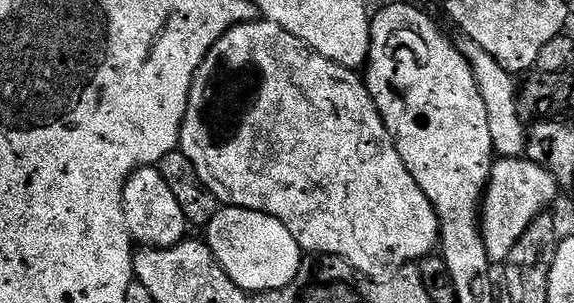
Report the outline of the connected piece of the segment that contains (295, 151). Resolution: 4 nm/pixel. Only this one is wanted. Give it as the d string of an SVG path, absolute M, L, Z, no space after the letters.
M258 19L231 27L218 39L215 47L211 47L191 83L187 111L181 124L179 151L187 155L187 159L191 159L195 171L199 171L199 179L207 183L211 195L215 195L222 206L250 209L271 215L279 219L279 223L283 223L283 227L287 227L291 235L295 235L299 247L306 254L341 257L365 277L384 279L394 276L403 266L430 256L438 248L441 240L443 230L437 222L433 204L427 199L427 195L423 195L419 183L415 183L411 171L407 171L399 151L393 146L393 136L387 131L362 74L319 55L313 49L308 49L303 42L295 39L295 35L270 21Z

